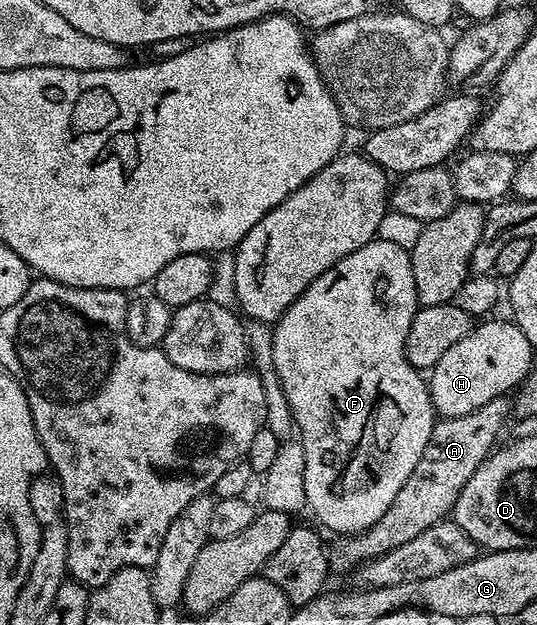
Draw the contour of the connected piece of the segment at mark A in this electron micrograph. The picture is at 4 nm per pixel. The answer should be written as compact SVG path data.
M500 395L471 413L434 422L431 441L427 449L423 449L419 465L415 465L411 477L407 477L403 489L399 489L395 501L391 501L383 517L379 517L379 521L375 521L375 525L371 525L366 531L350 535L342 542L345 543L341 547L342 561L347 566L356 568L405 544L406 541L411 541L414 537L419 537L419 533L423 533L423 529L427 529L433 523L442 522L452 512L465 482L494 450L498 442L497 434L501 431L508 411L511 411L510 400Z

